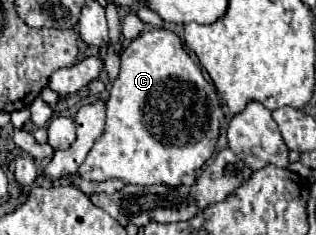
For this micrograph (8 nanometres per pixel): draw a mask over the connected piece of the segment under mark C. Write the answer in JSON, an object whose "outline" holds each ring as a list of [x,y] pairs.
{"outline":[[[151,28],[139,34],[123,52],[121,52],[121,70],[113,82],[111,96],[107,100],[107,124],[103,136],[95,142],[87,160],[79,168],[83,180],[107,180],[121,178],[125,184],[165,184],[181,186],[193,184],[197,172],[213,156],[217,136],[219,136],[219,118],[223,110],[219,106],[219,96],[213,84],[209,84],[201,68],[185,52],[177,34],[169,28]]]}

